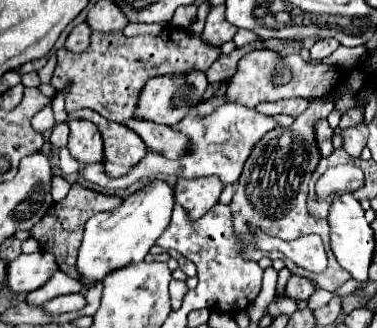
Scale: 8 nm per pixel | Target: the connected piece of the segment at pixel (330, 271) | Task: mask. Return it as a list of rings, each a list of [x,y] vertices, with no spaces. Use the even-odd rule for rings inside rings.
[[[327,250],[327,258],[329,258],[329,268],[325,268],[325,272],[321,274],[309,274],[309,272],[299,272],[301,276],[309,278],[313,282],[315,288],[319,290],[337,290],[343,282],[347,282],[351,278],[351,274],[347,274],[347,270],[343,270],[339,266],[339,262],[335,262],[335,256],[331,254],[331,250]]]

